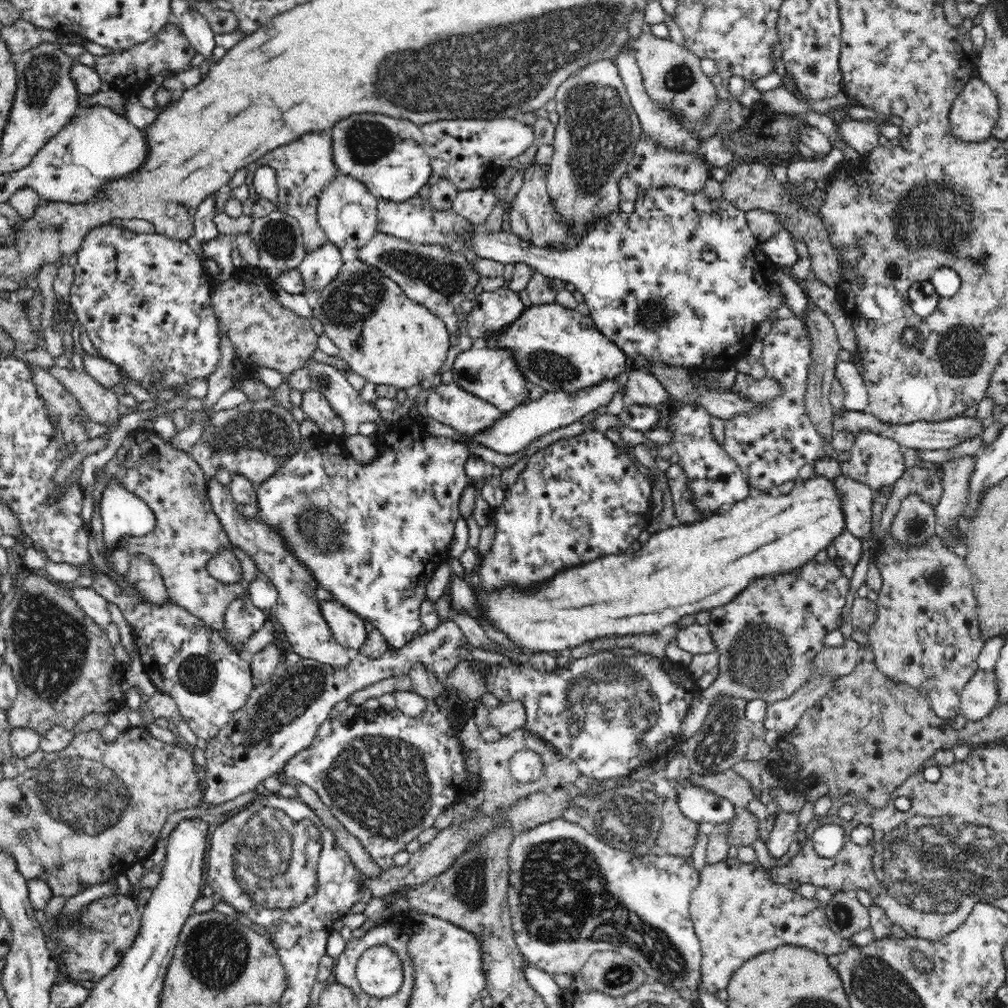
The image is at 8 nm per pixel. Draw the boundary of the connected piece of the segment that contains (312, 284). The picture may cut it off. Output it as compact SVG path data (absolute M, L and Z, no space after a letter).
M326 242L313 252L306 253L298 271L308 285L309 291L324 289L338 277L344 264L342 252L335 244Z

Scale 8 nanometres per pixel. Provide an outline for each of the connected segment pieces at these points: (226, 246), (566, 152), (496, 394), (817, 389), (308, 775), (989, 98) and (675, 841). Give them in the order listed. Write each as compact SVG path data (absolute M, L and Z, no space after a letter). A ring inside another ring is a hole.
M240 234L219 235L216 239L200 243L203 249L203 258L214 260L220 268L220 272L214 276L216 285L228 282L231 278L234 266L231 252L235 248L235 238Z
M596 58L592 63L570 74L561 82L555 92L556 112L558 122L555 124L553 136L553 157L547 174L547 187L555 208L565 222L574 226L584 226L598 216L608 216L616 212L619 214L621 194L618 180L627 174L630 159L633 157L636 143L641 137L641 122L637 112L633 109L627 88L621 79L614 59Z
M471 348L467 351L458 351L451 367L453 383L460 386L466 393L472 394L481 400L494 404L504 412L511 411L516 405L528 402L530 385L524 379L522 371L514 363L514 357L506 349Z
M812 304L809 308L808 316L804 321L808 330L809 339L811 340L811 357L812 360L808 366L806 376L806 393L805 393L805 409L807 415L811 418L815 430L821 434L827 442L831 442L832 434L832 414L834 412L830 400L829 393L833 384L834 366L838 360L838 352L841 346L838 343L835 326L833 321L820 310L816 305Z
M428 702L423 717L408 717L400 709L391 712L379 708L374 711L360 710L352 722L346 725L332 716L318 728L314 741L308 748L292 756L286 762L282 774L282 785L295 779L301 784L310 785L322 803L330 808L334 818L358 839L372 861L386 871L393 865L397 852L427 828L432 828L435 819L456 801L470 795L480 779L466 770L468 750L464 749L458 737L460 724L464 721L456 713L442 714L438 706Z
M971 78L965 84L949 112L951 134L964 142L992 137L998 119L998 97L980 78Z
M674 797L667 798L660 810L661 824L657 845L672 856L691 856L700 833L698 824L682 815Z

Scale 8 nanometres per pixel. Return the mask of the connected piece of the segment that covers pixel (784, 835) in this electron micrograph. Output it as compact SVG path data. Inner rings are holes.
M778 812L772 831L767 840L767 849L774 858L786 856L790 844L795 840L800 823L798 822L799 813Z

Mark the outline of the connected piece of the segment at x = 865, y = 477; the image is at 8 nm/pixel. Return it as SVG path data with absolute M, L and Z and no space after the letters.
M856 432L854 447L850 451L849 460L839 462L840 472L858 482L863 482L874 489L883 486L895 486L897 478L902 476L904 465L903 448L896 441L876 433Z

